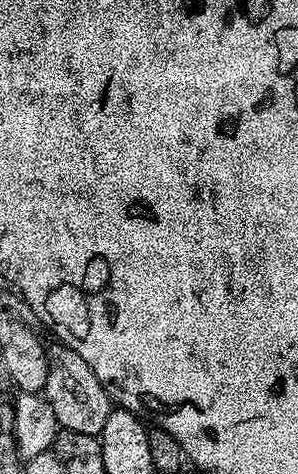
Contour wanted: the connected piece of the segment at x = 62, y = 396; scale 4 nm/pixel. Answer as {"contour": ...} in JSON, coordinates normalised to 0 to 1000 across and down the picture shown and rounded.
{"contour":[[[208,726],[174,728],[158,743],[158,791],[141,838],[178,861],[178,878],[191,878],[201,901],[215,907],[312,916],[329,920],[352,903],[352,886],[366,886],[379,850],[339,802],[312,793],[312,776],[258,751],[232,732]]]}

